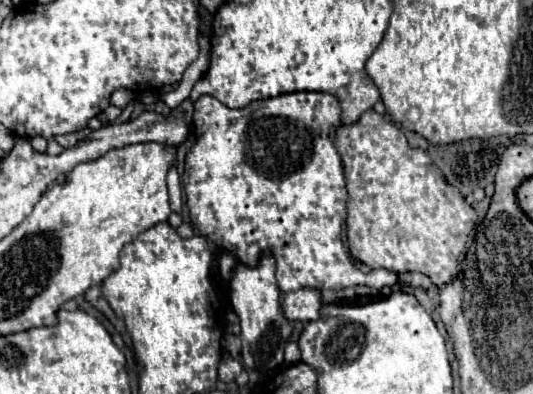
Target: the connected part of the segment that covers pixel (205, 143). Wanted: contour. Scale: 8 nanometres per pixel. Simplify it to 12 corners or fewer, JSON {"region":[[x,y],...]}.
{"region":[[202,95],[182,183],[282,293],[398,283],[340,241],[340,103]]}

